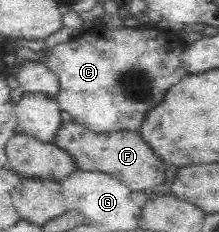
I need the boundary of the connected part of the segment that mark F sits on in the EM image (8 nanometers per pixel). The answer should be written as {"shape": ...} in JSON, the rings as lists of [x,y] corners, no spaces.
{"shape":[[[69,121],[68,124],[60,126],[52,142],[70,153],[78,169],[109,173],[132,190],[145,191],[162,184],[165,180],[166,164],[150,150],[151,146],[144,142],[139,133],[136,134],[134,131],[96,134],[82,124],[76,124],[76,121]]]}

